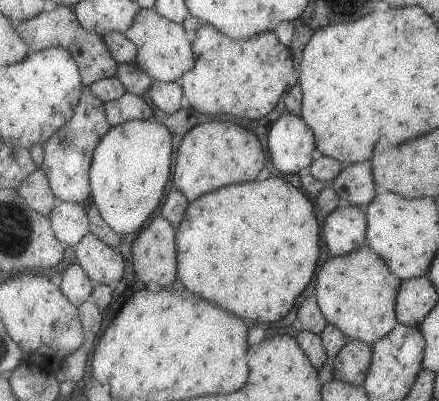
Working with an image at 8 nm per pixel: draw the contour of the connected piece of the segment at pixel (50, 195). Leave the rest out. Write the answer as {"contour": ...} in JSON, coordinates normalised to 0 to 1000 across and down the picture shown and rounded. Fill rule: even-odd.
{"contour":[[[96,419],[71,431],[48,456],[41,476],[84,529],[112,544],[137,504],[128,481],[121,479],[112,441]]]}

